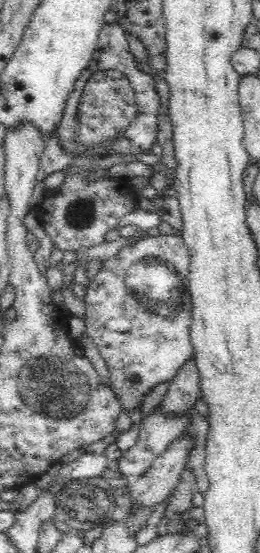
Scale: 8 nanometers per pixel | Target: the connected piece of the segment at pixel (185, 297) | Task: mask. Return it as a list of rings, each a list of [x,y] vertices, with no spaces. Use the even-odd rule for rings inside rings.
[[[175,230],[172,235],[146,235],[132,243],[127,242],[116,256],[102,262],[92,283],[85,286],[87,294],[84,323],[88,336],[106,361],[111,374],[112,391],[122,407],[129,412],[142,402],[151,387],[172,379],[179,367],[194,356],[190,340],[191,302],[186,288],[189,270],[189,250],[182,232]]]

